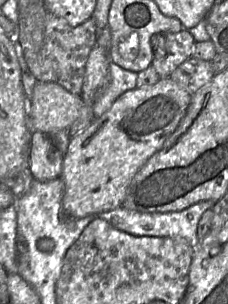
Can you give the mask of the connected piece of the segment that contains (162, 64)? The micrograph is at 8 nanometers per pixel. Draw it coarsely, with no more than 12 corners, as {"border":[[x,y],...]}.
{"border":[[187,29],[158,35],[151,66],[167,78],[192,57]]}

